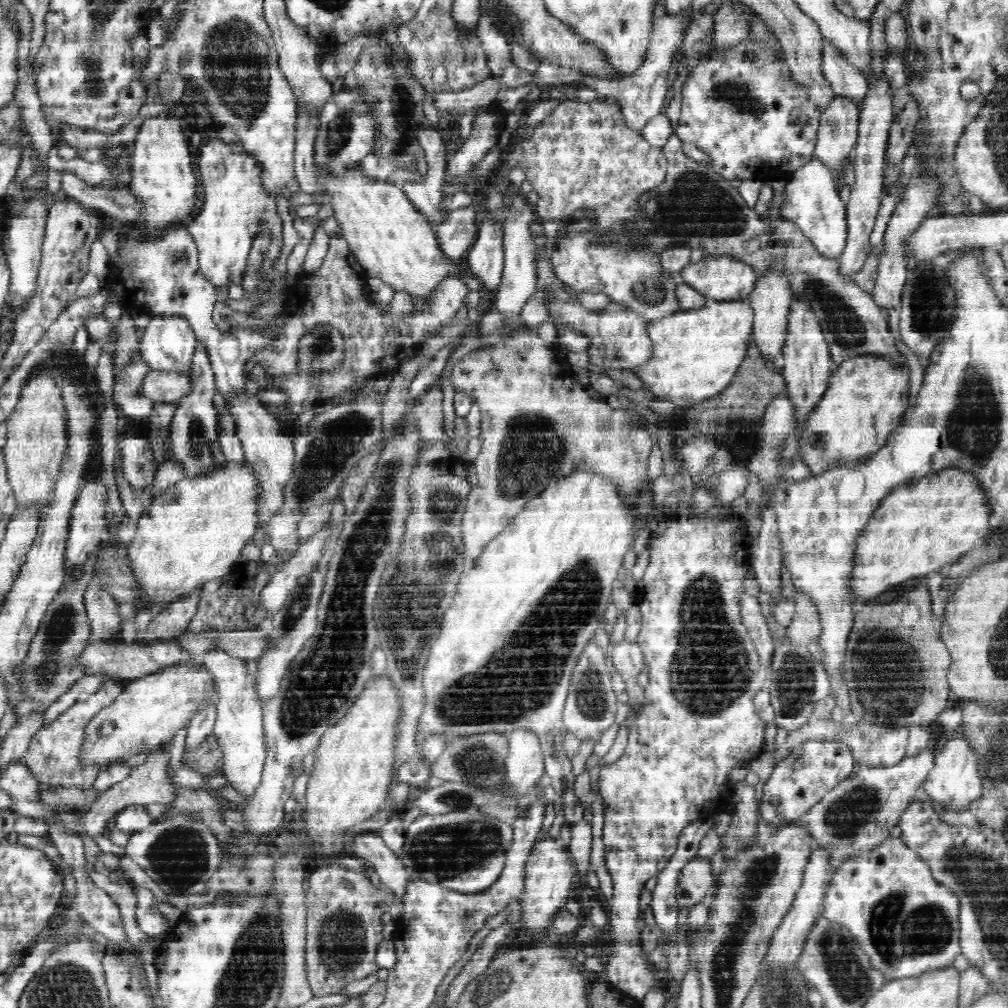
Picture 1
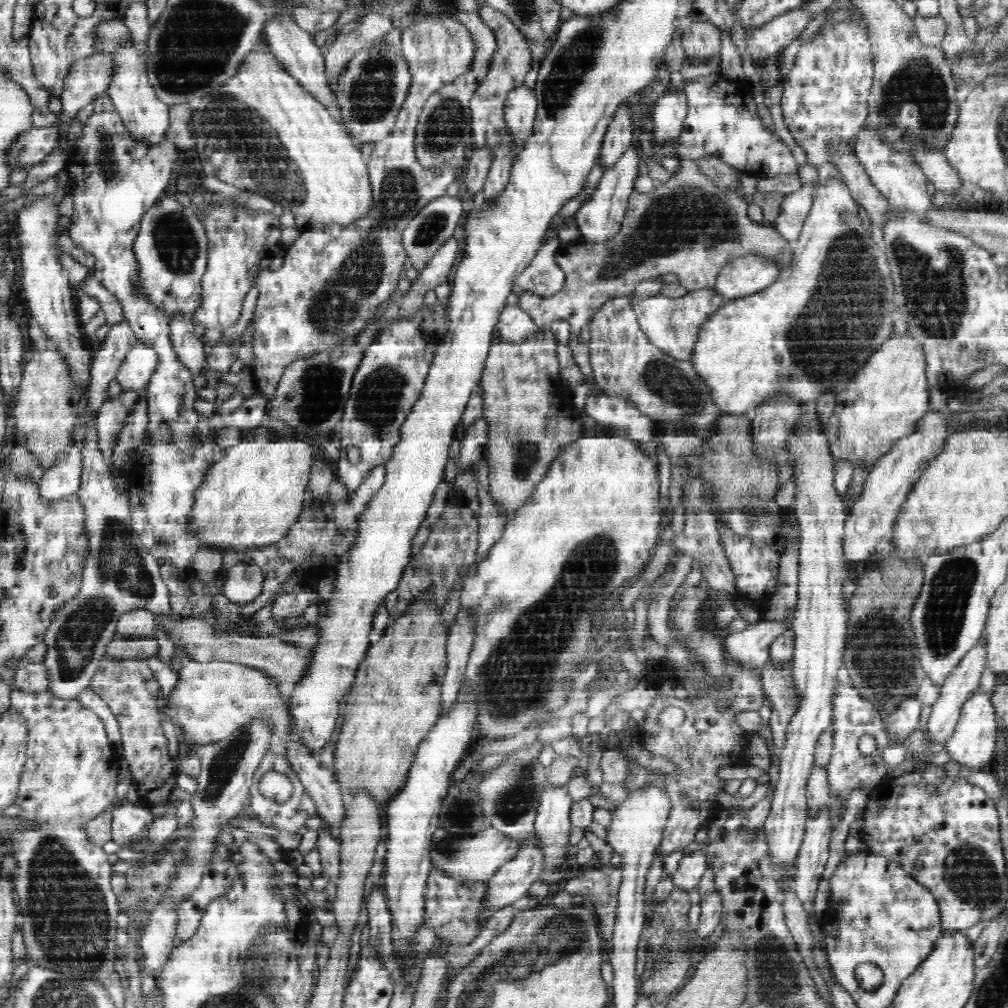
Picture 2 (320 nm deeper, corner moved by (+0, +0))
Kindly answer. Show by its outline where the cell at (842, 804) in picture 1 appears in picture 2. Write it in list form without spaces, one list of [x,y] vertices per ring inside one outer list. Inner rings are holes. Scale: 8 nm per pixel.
[[[977,643],[965,656],[960,658],[960,662],[952,668],[952,672],[946,676],[946,680],[940,685],[940,696],[932,704],[932,713],[930,718],[928,718],[928,724],[926,724],[930,743],[944,745],[952,737],[962,714],[964,704],[979,689],[980,676],[984,670],[984,647]]]

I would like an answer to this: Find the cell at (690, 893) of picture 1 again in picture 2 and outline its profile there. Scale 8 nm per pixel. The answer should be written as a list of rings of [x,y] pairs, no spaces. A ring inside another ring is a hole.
[[[704,850],[686,853],[677,870],[670,876],[673,885],[676,889],[689,893],[698,886],[706,868],[708,868],[708,862]]]

